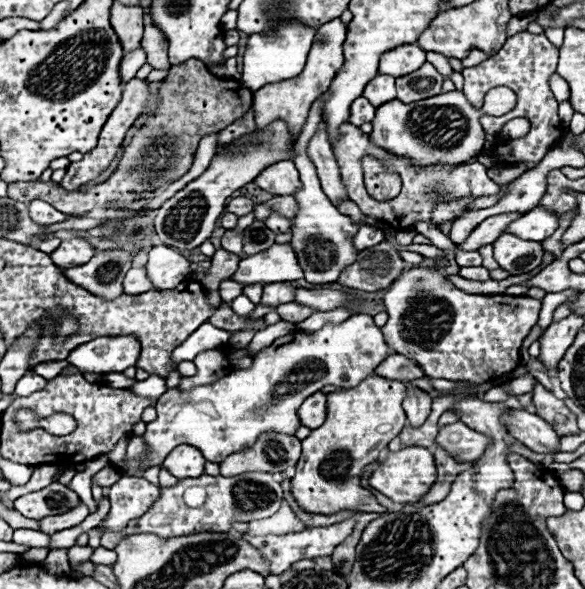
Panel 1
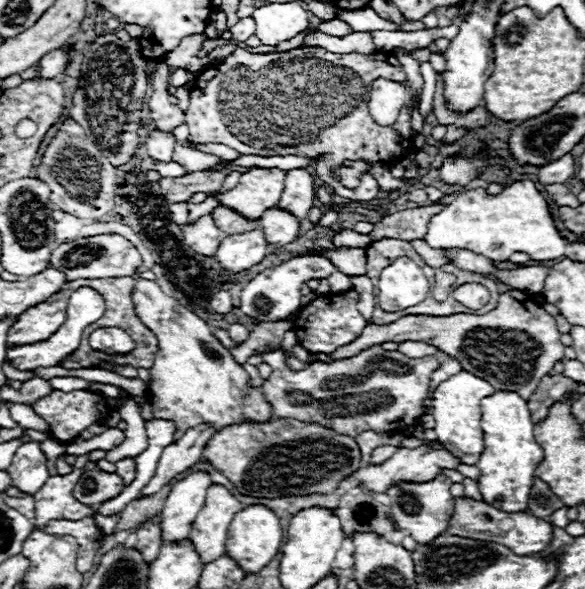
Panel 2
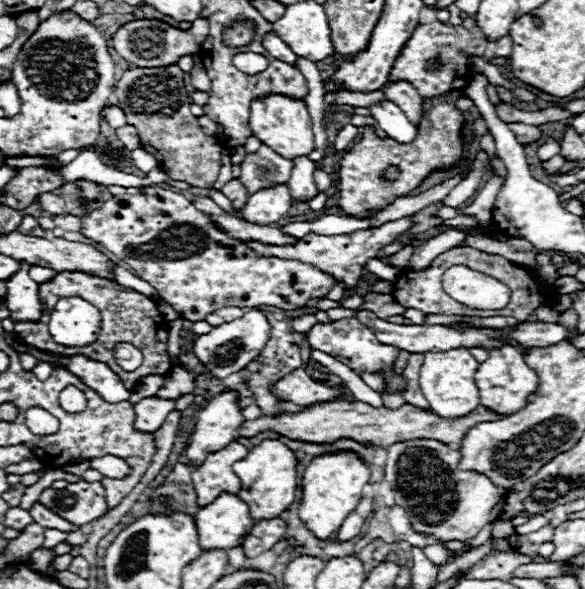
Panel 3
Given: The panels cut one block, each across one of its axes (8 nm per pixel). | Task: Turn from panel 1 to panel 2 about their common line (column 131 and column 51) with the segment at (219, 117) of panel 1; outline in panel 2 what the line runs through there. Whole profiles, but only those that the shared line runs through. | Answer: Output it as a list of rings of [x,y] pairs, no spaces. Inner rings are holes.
[[[68,118],[58,136],[46,148],[40,166],[36,166],[36,178],[40,178],[50,188],[50,202],[56,204],[62,212],[68,212],[76,218],[98,220],[106,216],[114,206],[114,190],[116,190],[116,174],[114,166],[100,154],[94,142],[86,136],[84,128]]]

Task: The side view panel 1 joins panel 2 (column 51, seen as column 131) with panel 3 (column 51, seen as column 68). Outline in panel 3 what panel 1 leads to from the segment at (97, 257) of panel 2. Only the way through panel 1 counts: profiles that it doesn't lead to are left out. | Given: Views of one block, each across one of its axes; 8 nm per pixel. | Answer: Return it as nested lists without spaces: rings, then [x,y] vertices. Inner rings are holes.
[[[32,266],[30,268],[30,276],[40,284],[40,282],[48,282],[48,278],[52,278],[52,274],[56,274],[56,270],[52,268],[44,268],[44,266]]]

